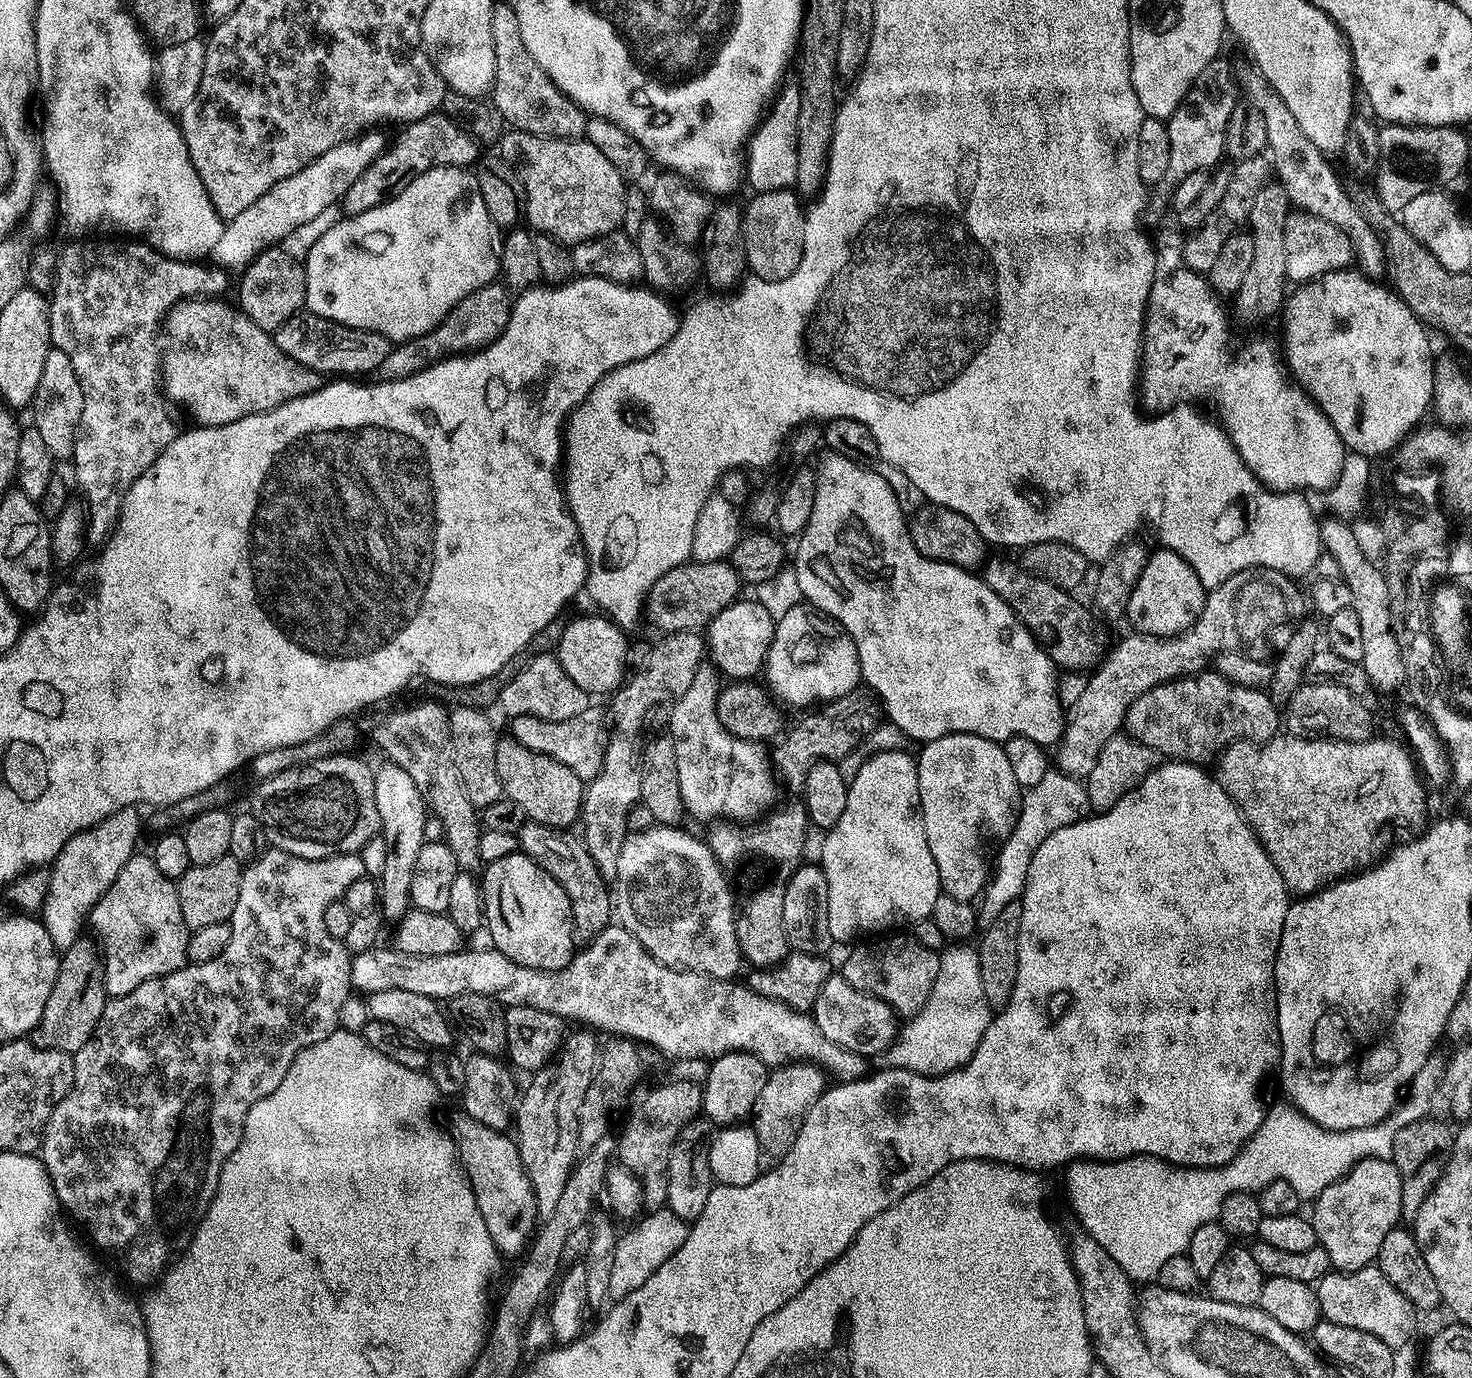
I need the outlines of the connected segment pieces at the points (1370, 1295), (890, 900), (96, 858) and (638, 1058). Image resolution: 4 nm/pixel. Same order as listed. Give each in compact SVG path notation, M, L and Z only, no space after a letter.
M1369 1266L1353 1272L1333 1270L1327 1272L1321 1280L1317 1280L1314 1287L1323 1319L1338 1322L1338 1326L1354 1326L1354 1330L1366 1330L1366 1334L1382 1338L1382 1342L1386 1342L1386 1346L1390 1346L1393 1350L1400 1350L1403 1344L1411 1342L1412 1335L1416 1332L1417 1309L1413 1308L1412 1303L1384 1277L1380 1268Z
M901 750L896 752L883 752L878 751L875 755L871 755L861 768L857 772L857 776L850 780L848 785L848 793L846 794L846 810L842 810L842 818L838 818L838 822L834 825L833 828L827 833L825 838L825 846L822 848L822 856L819 861L819 865L823 868L824 873L826 874L826 882L828 883L828 925L830 926L830 934L832 935L833 941L840 942L840 940L852 940L855 941L857 938L855 936L860 936L863 932L876 932L872 934L880 934L883 928L892 928L888 930L896 930L899 924L904 924L911 926L916 923L918 920L927 920L932 915L934 910L934 902L937 901L938 897L942 893L940 887L940 879L938 878L938 866L934 866L934 854L930 854L930 842L926 842L926 830L924 829L924 819L920 813L920 795L918 794L918 770L916 769L916 760L913 757L907 756L907 751Z
M123 808L118 814L110 814L110 818L70 838L52 861L52 873L46 876L42 923L46 934L50 934L50 942L54 942L58 950L74 946L74 942L81 939L80 927L83 924L85 927L93 906L106 890L110 890L114 878L118 878L118 870L122 870L137 851L136 839L140 836L138 813L136 808Z
M613 1037L598 1054L598 1067L593 1073L592 1084L587 1088L582 1105L576 1111L579 1136L578 1150L589 1152L611 1131L610 1124L614 1112L626 1102L632 1088L641 1080L644 1072L641 1047L627 1037Z

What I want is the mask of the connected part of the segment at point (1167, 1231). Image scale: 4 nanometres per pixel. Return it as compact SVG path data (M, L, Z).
M1433 1055L1418 1070L1406 1095L1391 1114L1376 1124L1345 1132L1328 1132L1297 1108L1269 1107L1255 1134L1245 1140L1240 1153L1229 1164L1217 1168L1181 1168L1156 1156L1128 1156L1124 1160L1073 1160L1063 1169L1068 1204L1080 1219L1079 1227L1089 1232L1122 1266L1133 1282L1155 1281L1158 1270L1169 1258L1187 1253L1190 1238L1198 1226L1213 1223L1222 1202L1235 1192L1259 1193L1270 1182L1290 1182L1301 1201L1312 1202L1334 1182L1338 1182L1358 1162L1378 1158L1391 1160L1394 1134L1410 1122L1425 1119L1433 1111L1432 1095L1444 1073L1445 1057Z

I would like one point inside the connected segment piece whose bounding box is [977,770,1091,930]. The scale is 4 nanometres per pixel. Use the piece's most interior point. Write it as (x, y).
(1058, 800)

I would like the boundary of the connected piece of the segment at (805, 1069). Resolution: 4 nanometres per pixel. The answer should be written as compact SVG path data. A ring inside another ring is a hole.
M789 1062L775 1070L769 1071L766 1086L762 1086L762 1094L758 1094L758 1102L754 1102L750 1117L750 1127L760 1143L761 1153L765 1157L779 1158L785 1156L794 1146L798 1138L798 1130L802 1130L802 1122L824 1093L826 1076L815 1064L807 1062Z

